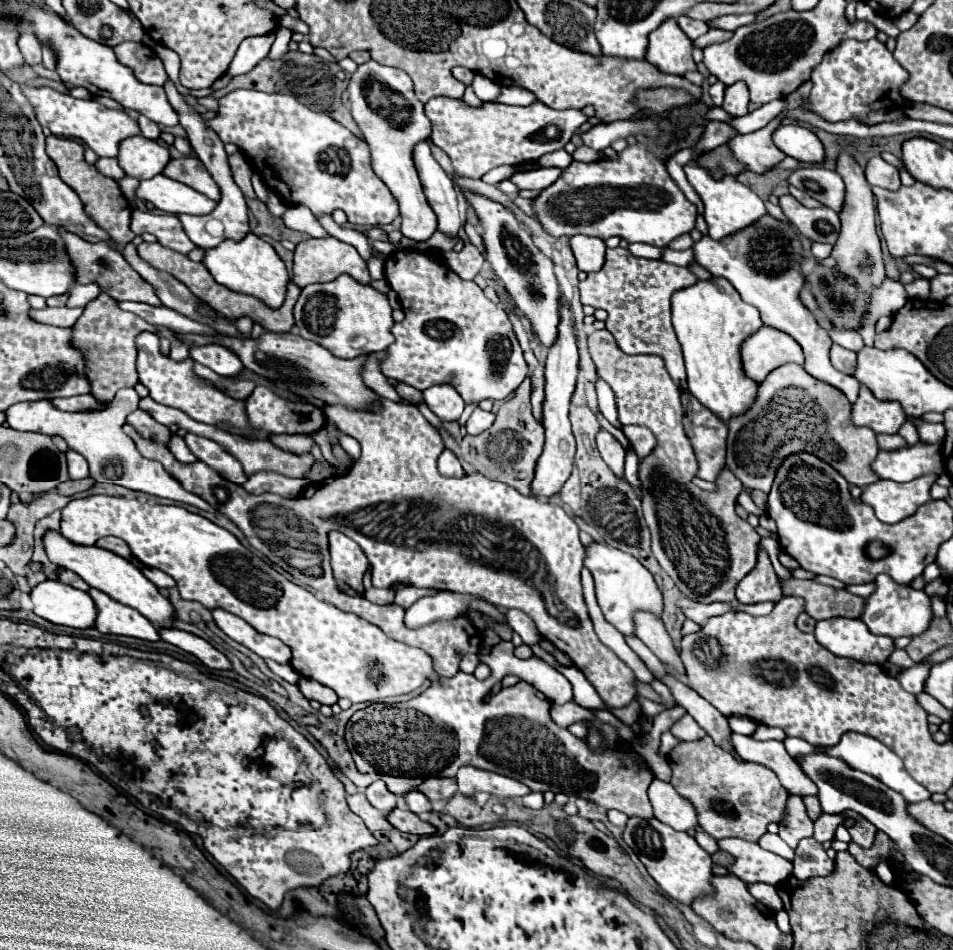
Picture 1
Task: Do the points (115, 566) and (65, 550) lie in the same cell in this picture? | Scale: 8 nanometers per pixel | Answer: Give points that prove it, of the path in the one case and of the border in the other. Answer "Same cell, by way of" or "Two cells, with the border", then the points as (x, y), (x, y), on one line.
Same cell, by way of (90, 565)

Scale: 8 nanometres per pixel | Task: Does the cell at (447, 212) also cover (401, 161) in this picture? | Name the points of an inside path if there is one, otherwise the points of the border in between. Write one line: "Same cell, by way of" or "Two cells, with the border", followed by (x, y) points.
Two cells, with the border (428, 140), (421, 141), (415, 145), (412, 158), (425, 197), (431, 209), (435, 212), (437, 230)

